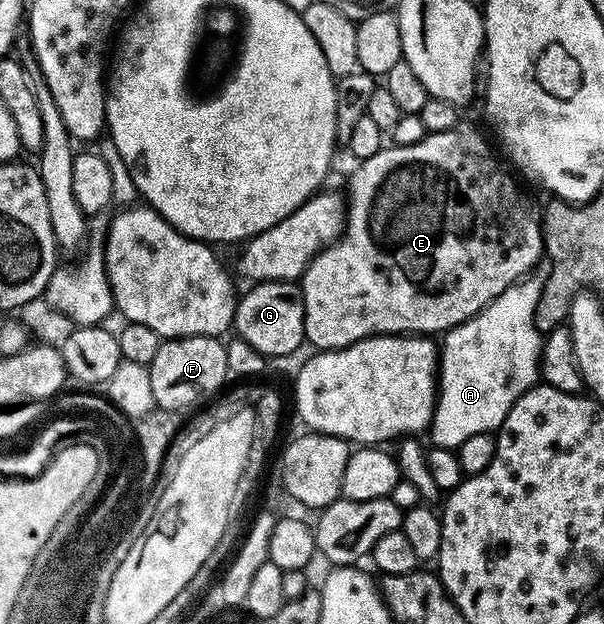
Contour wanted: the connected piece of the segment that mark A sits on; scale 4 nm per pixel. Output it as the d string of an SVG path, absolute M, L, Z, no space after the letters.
M529 275L522 281L515 281L498 299L494 299L481 313L463 321L461 325L447 330L438 345L438 392L436 410L432 416L431 444L438 449L459 449L470 435L482 435L499 430L510 407L522 394L537 384L540 377L540 347L542 335L534 327L534 307L540 298L543 280Z

